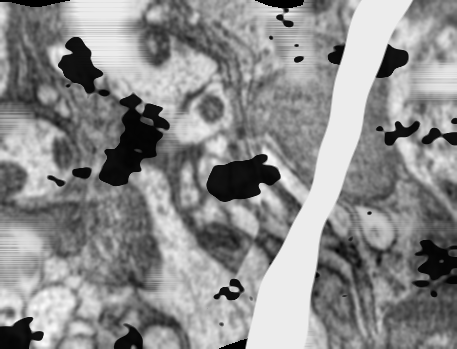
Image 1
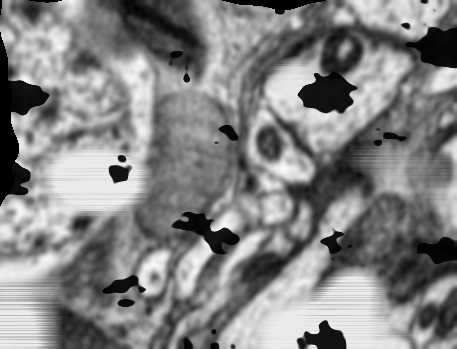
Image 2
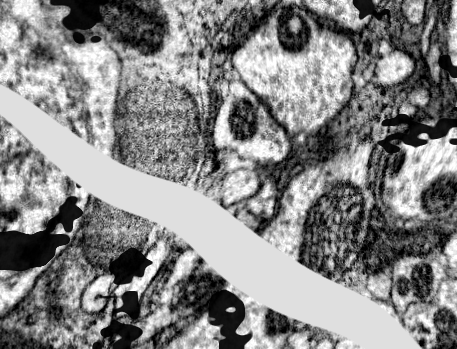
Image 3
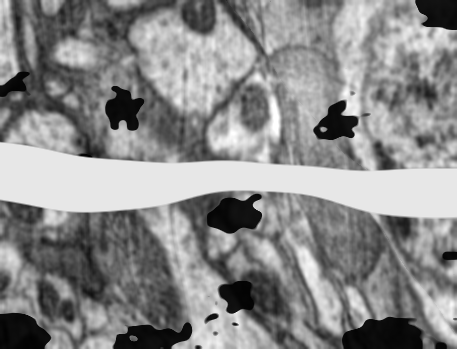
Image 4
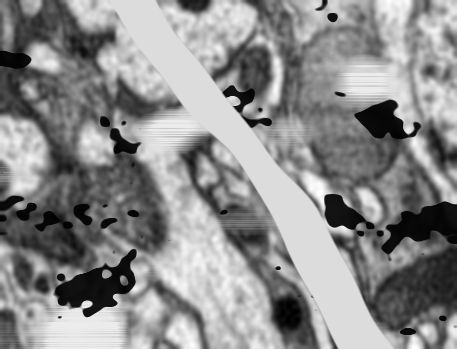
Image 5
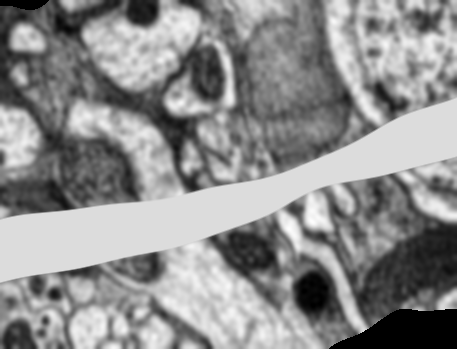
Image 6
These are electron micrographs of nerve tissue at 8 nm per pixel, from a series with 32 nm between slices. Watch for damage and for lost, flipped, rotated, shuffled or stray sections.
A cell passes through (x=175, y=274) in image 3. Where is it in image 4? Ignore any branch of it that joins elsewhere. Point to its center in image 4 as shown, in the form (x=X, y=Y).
(x=268, y=253)

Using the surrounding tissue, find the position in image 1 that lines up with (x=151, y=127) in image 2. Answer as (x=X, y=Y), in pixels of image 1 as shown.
(x=387, y=101)

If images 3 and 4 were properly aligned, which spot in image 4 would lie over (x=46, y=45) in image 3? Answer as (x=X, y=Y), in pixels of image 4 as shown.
(x=400, y=2)

